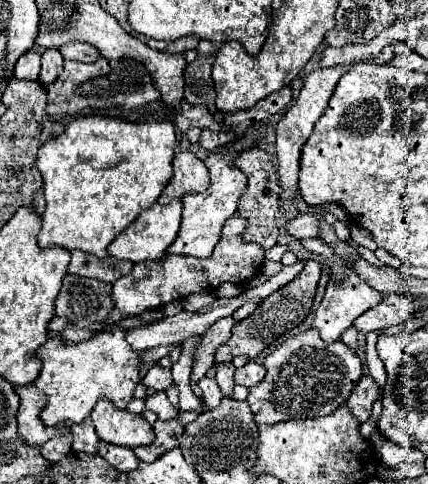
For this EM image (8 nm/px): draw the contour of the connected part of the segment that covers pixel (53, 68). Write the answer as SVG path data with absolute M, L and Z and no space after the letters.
M47 48L41 56L41 74L39 74L39 82L43 86L49 86L63 70L63 58L61 52L57 48Z

